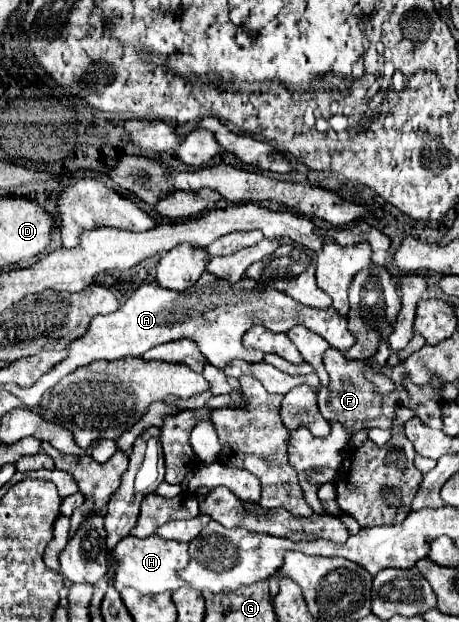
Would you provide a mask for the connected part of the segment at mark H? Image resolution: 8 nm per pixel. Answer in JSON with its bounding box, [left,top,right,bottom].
[109,534,189,594]

